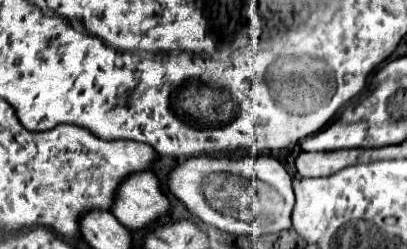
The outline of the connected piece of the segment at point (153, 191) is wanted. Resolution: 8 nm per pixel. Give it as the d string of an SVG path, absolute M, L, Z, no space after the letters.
M144 170L134 172L118 186L110 212L126 228L144 228L168 212L168 198L160 190L158 178Z

